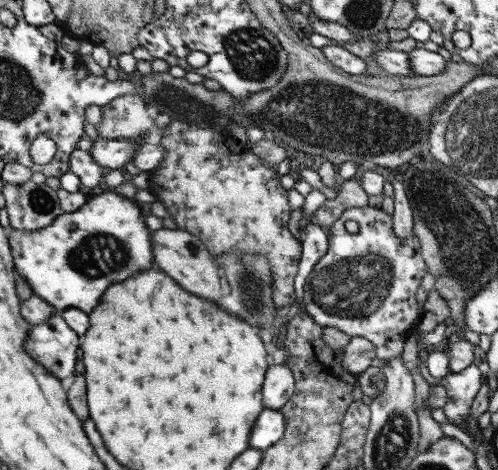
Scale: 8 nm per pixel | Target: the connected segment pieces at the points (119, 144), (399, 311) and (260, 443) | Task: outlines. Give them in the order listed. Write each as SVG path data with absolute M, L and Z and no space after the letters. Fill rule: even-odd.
M103 137L97 138L93 142L91 149L87 151L93 161L99 164L101 168L109 168L112 170L125 167L129 164L141 146L143 146L142 138L136 140L125 139L104 139Z
M369 206L349 207L345 209L345 211L339 215L339 218L326 228L326 234L327 249L325 255L322 258L319 258L317 264L315 264L311 269L311 272L307 274L305 284L303 284L302 302L304 304L306 314L309 315L315 321L315 324L318 324L321 328L337 328L339 332L344 332L347 336L359 336L361 338L365 338L365 340L369 340L369 342L373 344L373 348L375 348L375 358L386 359L387 357L395 357L395 355L401 354L407 334L409 334L411 328L418 324L418 320L422 314L417 306L415 290L419 285L419 280L423 274L427 272L425 263L423 262L423 258L420 254L420 245L418 244L415 236L411 234L411 236L409 236L410 238L405 241L397 239L397 236L393 234L392 216L385 214L385 212L380 208L377 209ZM347 220L353 220L353 222L357 223L357 231L355 233L350 234L343 227L343 224L345 224Z
M264 408L255 418L249 432L248 446L263 450L283 436L283 415L279 409Z

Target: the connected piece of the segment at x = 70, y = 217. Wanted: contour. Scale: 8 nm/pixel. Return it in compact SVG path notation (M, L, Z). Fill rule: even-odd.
M106 191L89 197L77 210L59 214L49 226L39 230L28 232L11 228L6 232L8 244L11 248L13 266L17 276L21 276L29 283L33 294L41 297L53 305L56 310L67 308L79 308L81 312L89 314L97 300L103 296L105 288L111 284L117 284L141 270L149 270L149 262L153 262L151 231L147 229L143 221L141 208L115 192Z

